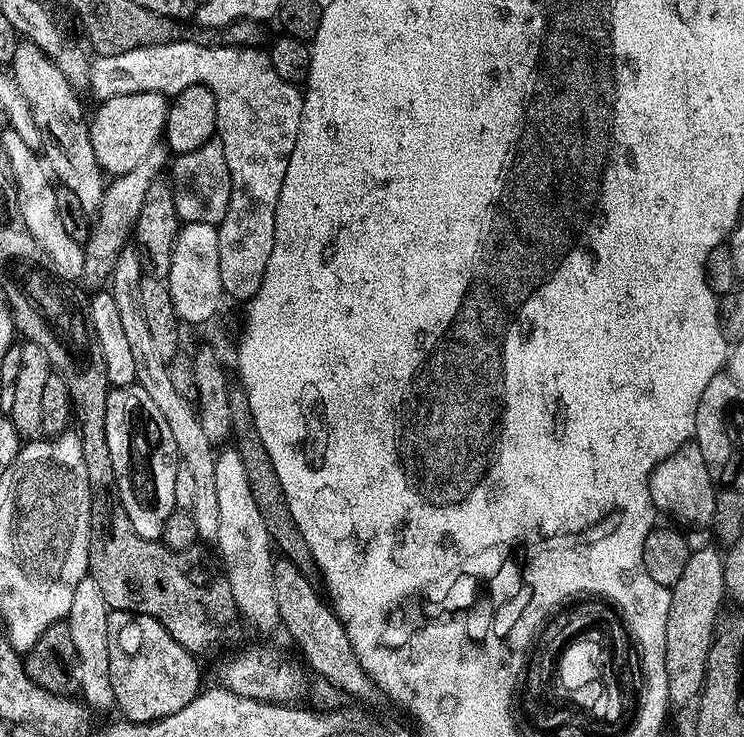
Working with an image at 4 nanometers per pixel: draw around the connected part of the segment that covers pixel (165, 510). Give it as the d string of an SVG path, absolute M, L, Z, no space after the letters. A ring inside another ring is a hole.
M137 383L124 388L112 388L106 398L106 446L110 446L110 462L114 462L116 494L130 518L130 526L142 538L160 540L164 534L166 518L177 511L174 502L174 478L178 467L178 455L174 437L166 418L158 410L157 403Z

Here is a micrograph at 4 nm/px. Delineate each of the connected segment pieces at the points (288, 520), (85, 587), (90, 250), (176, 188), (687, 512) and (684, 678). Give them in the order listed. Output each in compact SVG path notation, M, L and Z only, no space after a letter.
M229 387L230 394L230 418L232 419L232 430L234 433L234 451L242 458L242 466L246 466L246 479L250 482L250 494L254 494L254 503L258 506L258 514L262 514L262 522L266 522L266 530L270 534L275 551L283 559L288 560L299 570L303 576L309 578L317 575L318 569L314 558L310 554L310 546L306 544L306 538L302 538L302 530L298 530L298 522L290 514L290 506L286 502L286 494L282 490L282 482L278 482L278 474L274 471L274 462L270 462L270 454L266 454L266 446L262 446L262 438L258 438L258 430L254 426L254 418L250 414L250 402L248 395L244 392L243 387Z
M90 574L84 576L82 582L78 582L77 588L74 589L74 599L70 602L66 623L70 626L70 635L74 641L74 654L78 654L78 696L89 709L116 708L114 685L110 682L109 611L106 594L102 594L98 582L94 582Z
M157 146L142 158L142 162L134 166L133 170L125 175L113 177L104 189L103 199L99 210L94 214L89 234L84 241L84 275L87 279L109 277L116 267L122 251L125 249L125 240L131 237L138 211L145 201L146 192L153 181L159 177L160 170L165 169L163 147Z
M213 138L206 141L202 146L198 146L196 150L179 153L175 157L176 161L171 161L172 180L170 179L170 187L172 189L172 197L174 198L174 210L176 215L180 217L184 224L215 224L220 225L222 218L226 218L226 210L230 202L230 170L226 162L226 154L222 150L219 139Z
M694 442L681 445L657 465L648 480L653 505L663 515L665 512L666 515L673 516L677 525L689 524L692 528L702 528L706 525L709 527L715 519L717 494L710 471L711 467L702 456L700 447Z
M696 548L686 562L686 570L682 570L682 578L671 585L670 614L666 614L666 686L668 687L668 703L691 705L699 697L704 688L704 679L708 669L708 659L712 642L718 635L716 619L720 616L720 607L726 604L724 590L724 557L712 548Z

